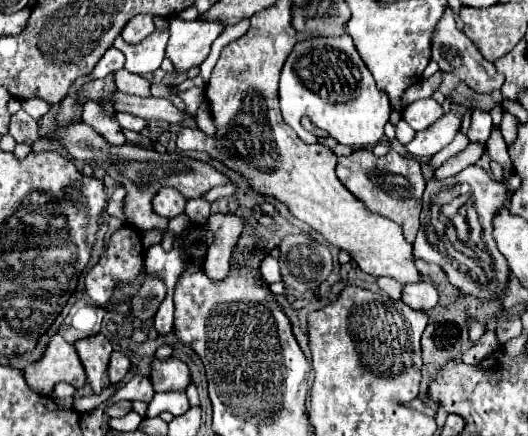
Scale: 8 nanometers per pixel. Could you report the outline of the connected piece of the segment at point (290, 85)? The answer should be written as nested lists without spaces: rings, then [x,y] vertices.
[[[346,34],[346,36],[318,36],[294,46],[280,76],[280,110],[284,122],[290,128],[294,128],[304,142],[316,142],[316,134],[304,130],[300,124],[300,120],[308,116],[316,128],[320,128],[326,136],[332,136],[338,144],[350,148],[372,148],[384,138],[384,126],[390,118],[392,106],[388,102],[388,96],[376,88],[370,70],[358,56],[352,38]]]

